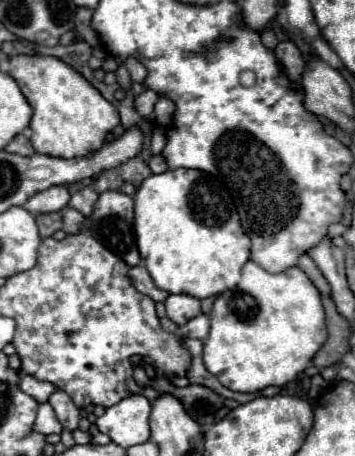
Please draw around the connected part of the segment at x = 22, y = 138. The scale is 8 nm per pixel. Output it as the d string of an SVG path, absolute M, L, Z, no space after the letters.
M26 128L24 132L20 132L4 150L6 152L16 152L16 154L22 154L22 156L32 156L34 154L34 148L30 144L30 128Z

